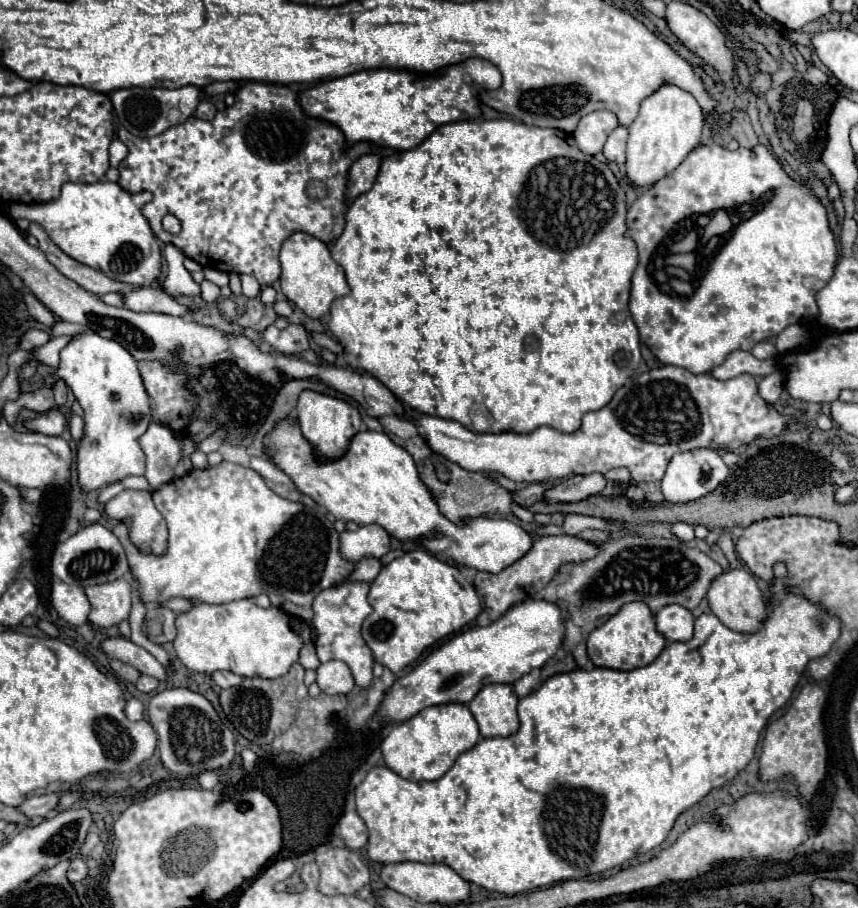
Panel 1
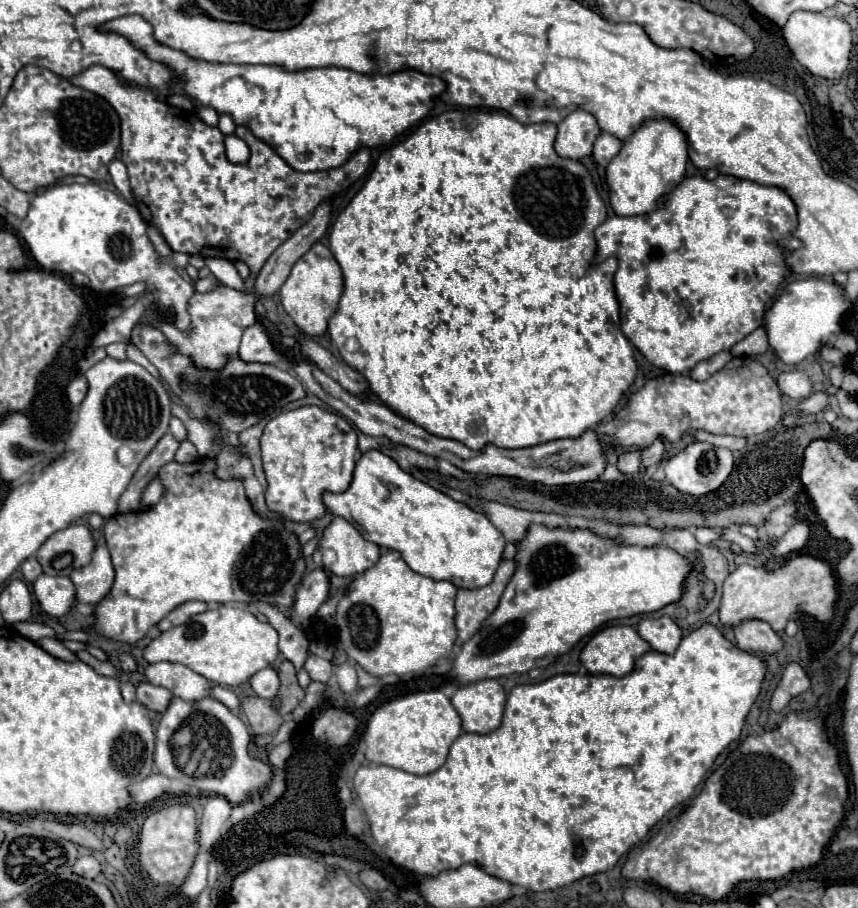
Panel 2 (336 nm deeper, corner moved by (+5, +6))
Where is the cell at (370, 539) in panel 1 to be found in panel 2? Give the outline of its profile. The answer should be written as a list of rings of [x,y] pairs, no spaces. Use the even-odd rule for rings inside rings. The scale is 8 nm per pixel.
[[[335,517],[331,527],[323,531],[313,561],[337,577],[355,577],[371,569],[379,561],[379,555],[381,551],[375,543],[363,539],[347,519]],[[329,549],[333,551],[333,561],[325,561]]]

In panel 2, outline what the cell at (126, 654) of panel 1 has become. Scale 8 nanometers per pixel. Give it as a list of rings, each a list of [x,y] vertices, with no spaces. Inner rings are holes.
[[[163,661],[163,663],[149,665],[145,669],[145,677],[149,679],[149,683],[165,687],[175,697],[189,701],[189,703],[211,697],[213,683],[209,679],[205,679],[203,675],[199,675],[199,673],[191,671],[189,667],[179,665],[179,663]]]

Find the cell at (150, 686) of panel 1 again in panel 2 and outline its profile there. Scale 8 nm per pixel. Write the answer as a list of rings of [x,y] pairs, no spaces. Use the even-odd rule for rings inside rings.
[[[141,683],[137,687],[137,703],[141,703],[143,707],[147,707],[151,711],[163,713],[171,699],[173,699],[173,693],[165,687],[157,687],[151,683]]]

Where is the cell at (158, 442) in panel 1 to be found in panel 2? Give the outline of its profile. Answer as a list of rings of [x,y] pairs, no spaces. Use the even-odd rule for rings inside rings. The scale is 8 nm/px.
[[[159,479],[151,481],[151,483],[147,485],[147,489],[143,491],[143,495],[141,495],[141,507],[147,509],[147,507],[155,505],[161,495],[163,495],[163,485],[159,485]]]

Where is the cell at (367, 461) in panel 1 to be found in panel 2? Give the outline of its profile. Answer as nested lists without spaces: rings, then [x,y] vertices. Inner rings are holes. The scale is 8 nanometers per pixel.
[[[381,451],[363,453],[351,487],[345,493],[325,493],[323,501],[367,541],[399,551],[415,573],[429,579],[451,581],[459,589],[479,589],[493,581],[501,563],[505,539],[483,513],[417,481]]]

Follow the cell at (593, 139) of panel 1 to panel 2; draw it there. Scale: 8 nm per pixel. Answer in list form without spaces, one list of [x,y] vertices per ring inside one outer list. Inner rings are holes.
[[[573,111],[557,125],[555,151],[565,159],[581,159],[591,155],[593,143],[601,129],[587,111]]]

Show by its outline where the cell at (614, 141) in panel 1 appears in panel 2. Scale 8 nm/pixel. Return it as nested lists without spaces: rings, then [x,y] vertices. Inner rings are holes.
[[[601,133],[593,143],[593,159],[597,165],[605,167],[621,149],[621,141],[609,133]]]

